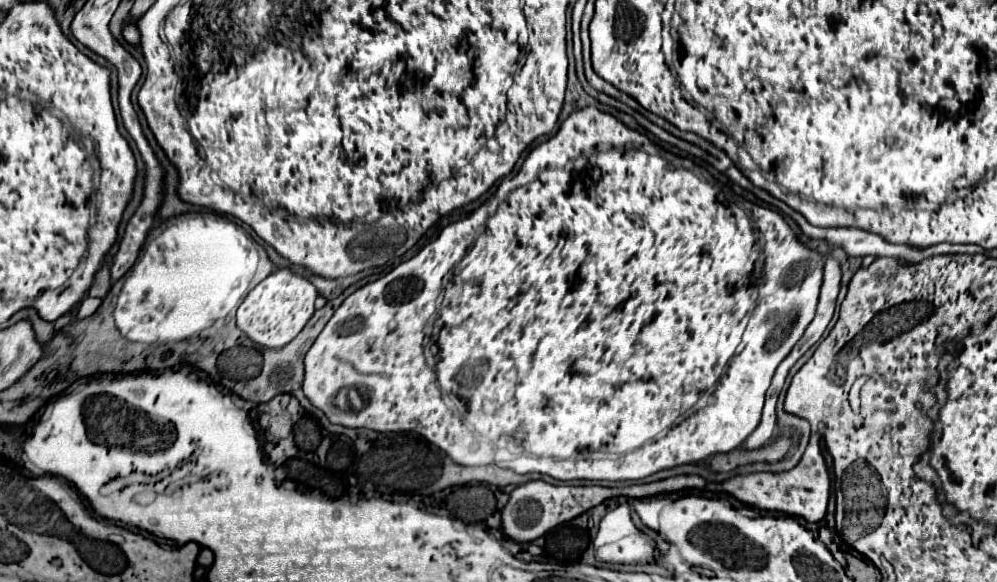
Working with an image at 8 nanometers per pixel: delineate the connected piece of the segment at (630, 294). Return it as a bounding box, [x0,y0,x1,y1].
[338,107,824,481]

